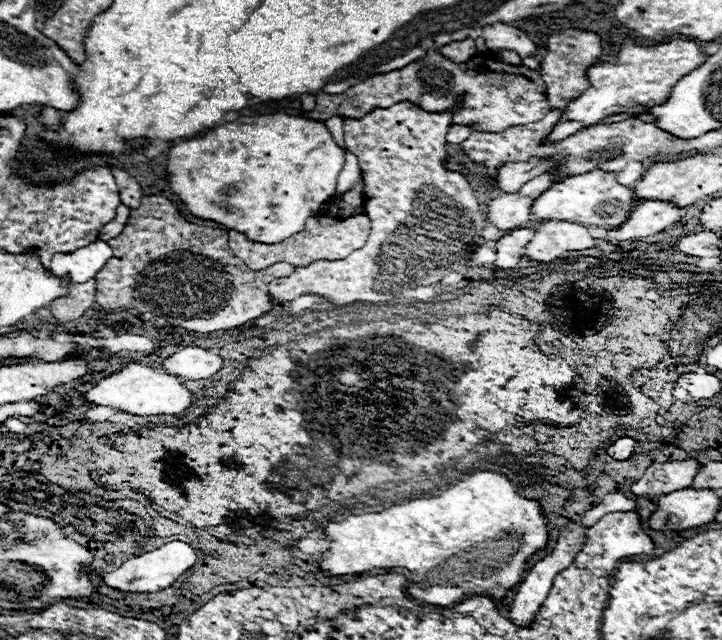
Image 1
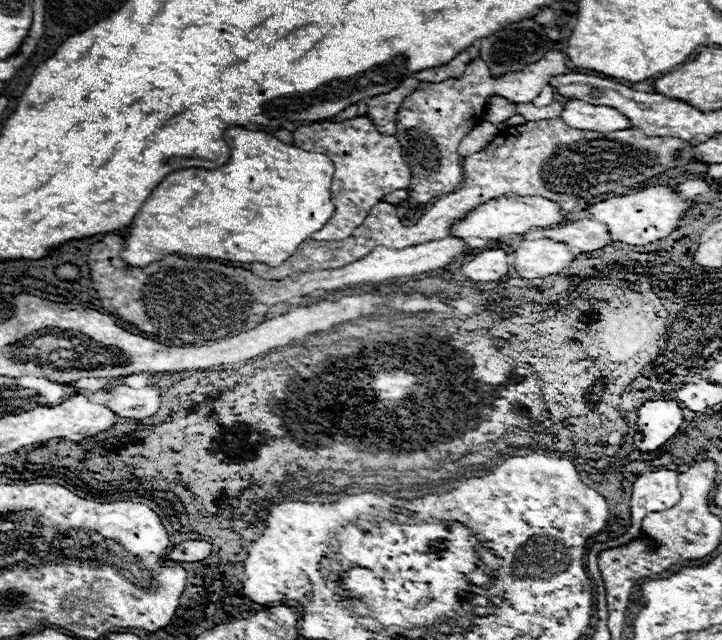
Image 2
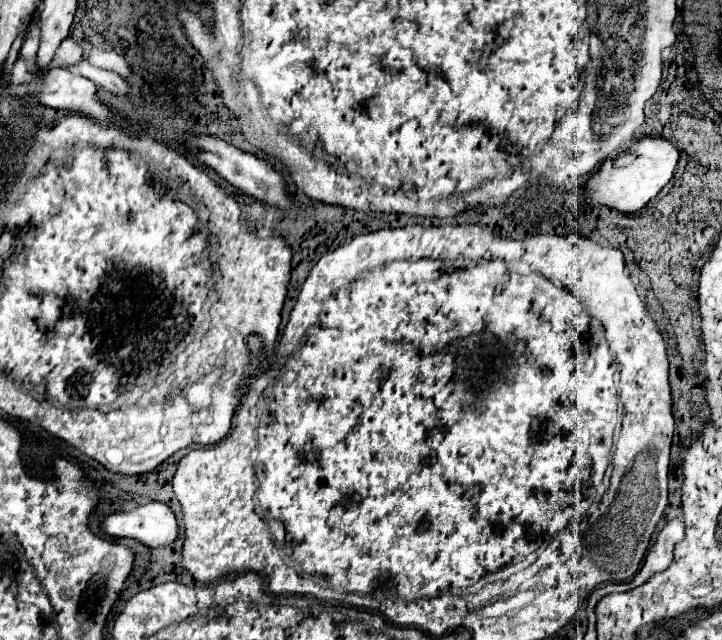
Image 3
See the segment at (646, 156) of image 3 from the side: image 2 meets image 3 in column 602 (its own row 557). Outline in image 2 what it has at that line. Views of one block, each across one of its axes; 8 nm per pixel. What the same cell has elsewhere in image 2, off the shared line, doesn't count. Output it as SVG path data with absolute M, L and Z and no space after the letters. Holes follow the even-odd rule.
M186 540L174 546L164 560L174 560L174 562L200 562L212 552L212 544L206 540Z

